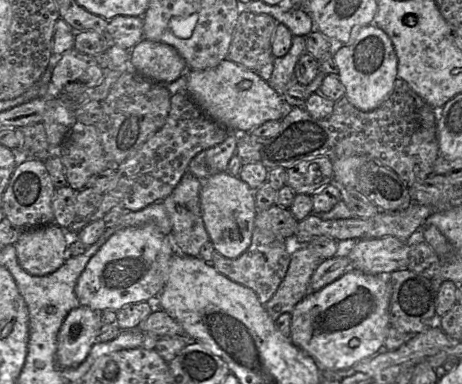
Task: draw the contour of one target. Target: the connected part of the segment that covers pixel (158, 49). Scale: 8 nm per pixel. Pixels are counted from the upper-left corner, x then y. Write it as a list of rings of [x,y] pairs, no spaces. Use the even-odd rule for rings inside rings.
[[[142,39],[130,50],[129,66],[146,79],[166,84],[187,71],[178,51],[162,42]]]

